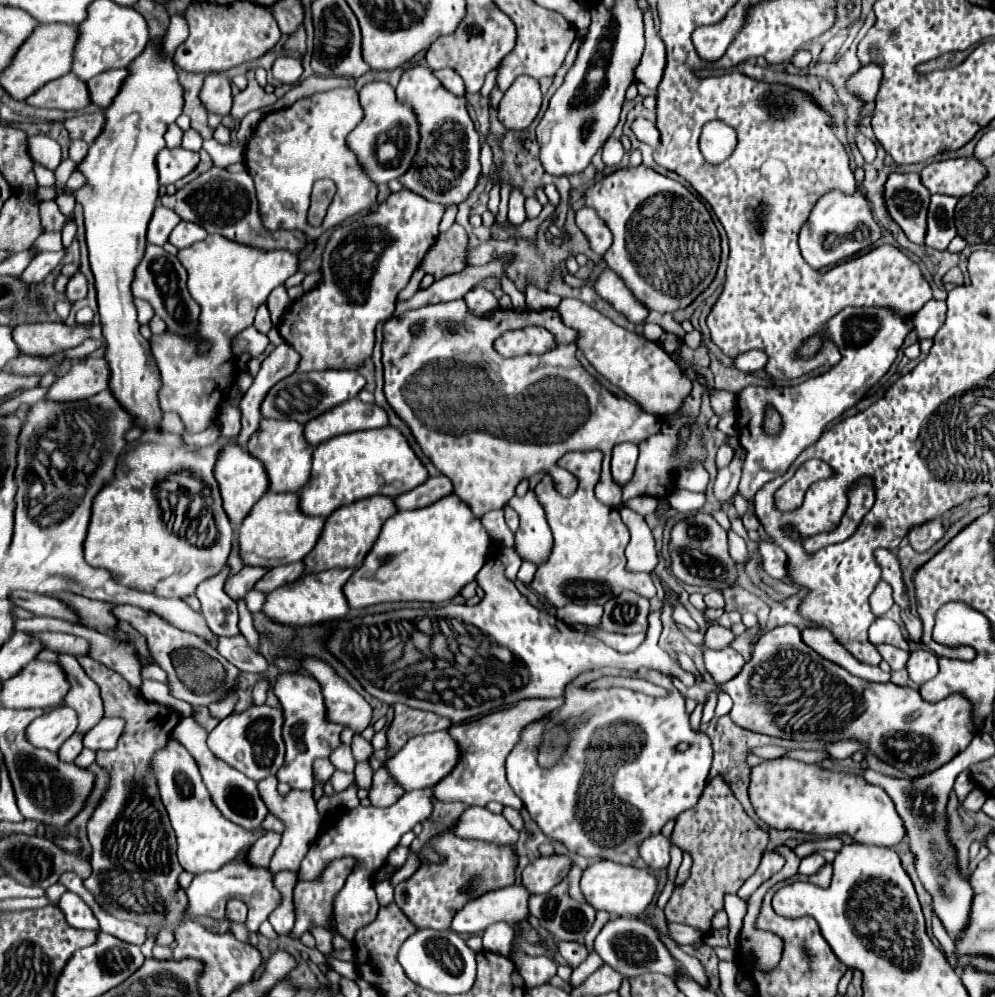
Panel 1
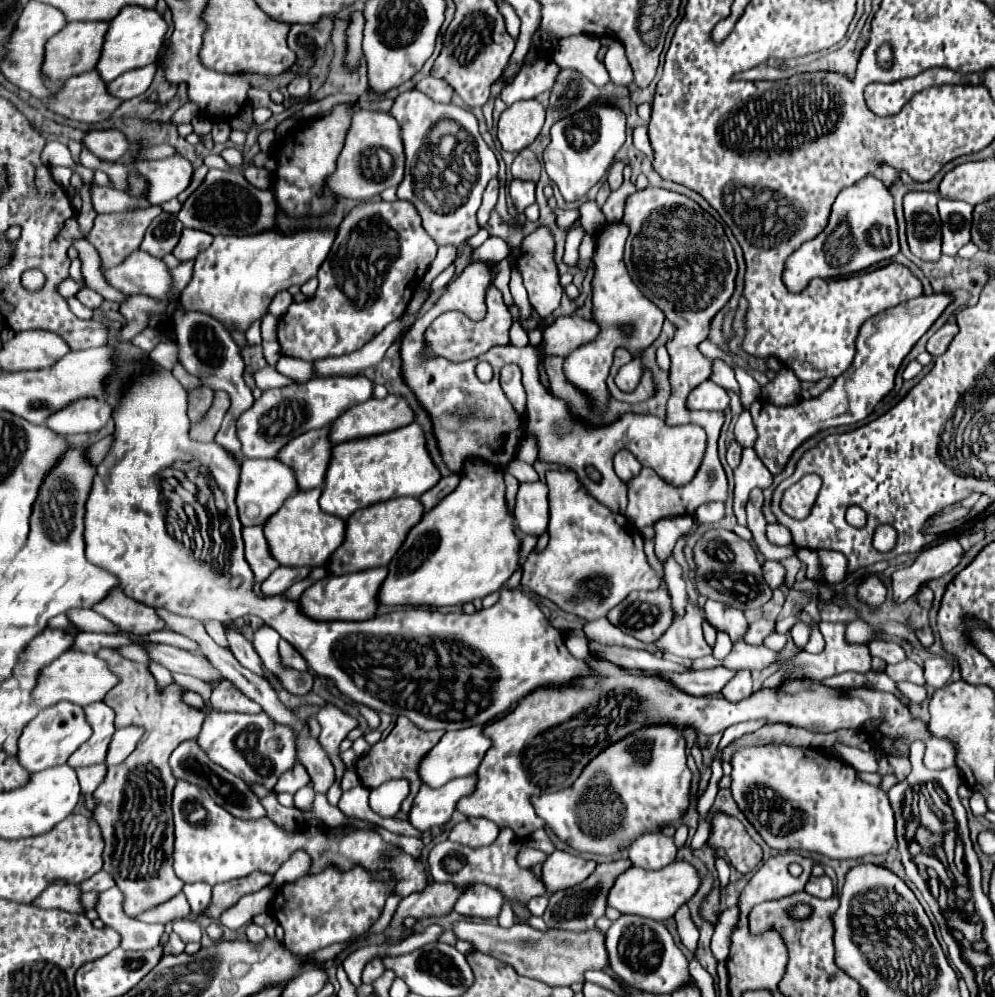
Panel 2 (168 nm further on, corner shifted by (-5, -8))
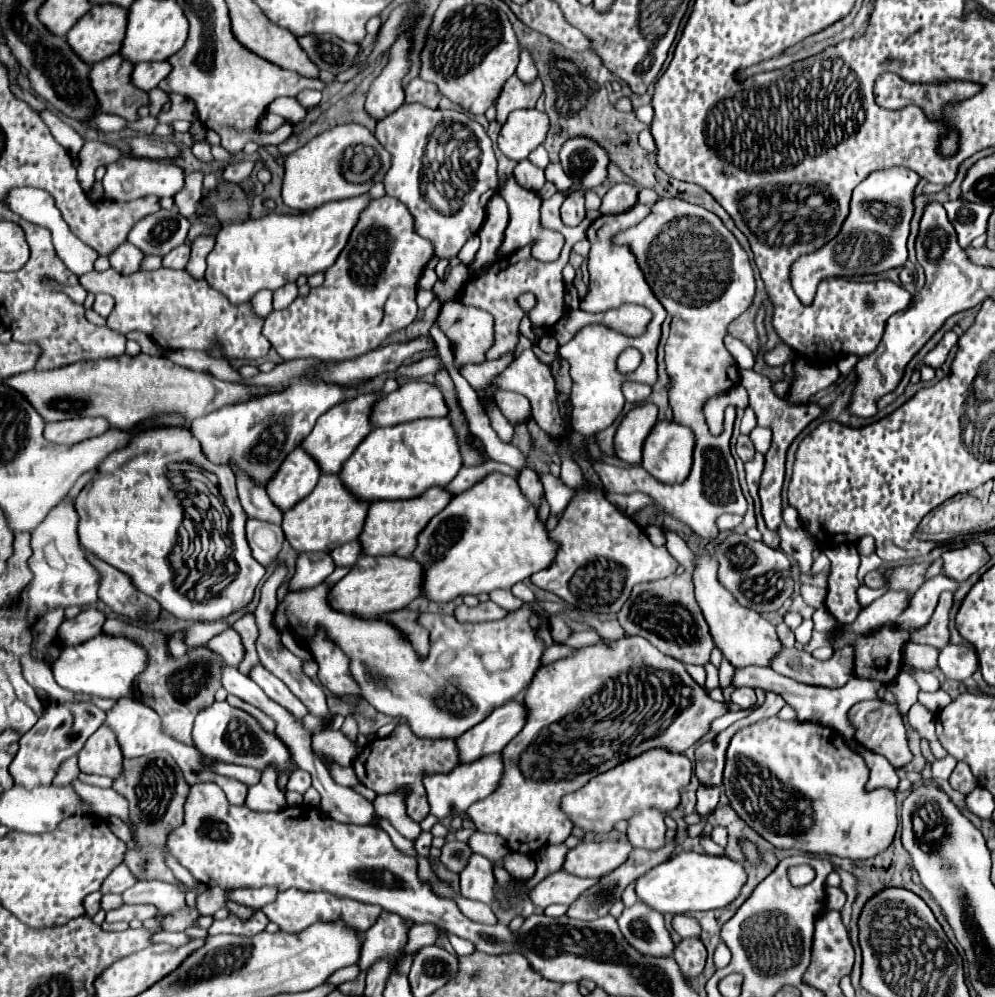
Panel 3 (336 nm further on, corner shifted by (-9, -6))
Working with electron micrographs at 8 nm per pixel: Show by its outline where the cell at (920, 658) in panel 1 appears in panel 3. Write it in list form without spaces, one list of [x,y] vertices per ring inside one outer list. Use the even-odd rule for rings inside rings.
[[[950,643],[940,651],[938,667],[946,675],[946,679],[964,681],[976,671],[978,659],[976,659],[976,653],[972,649],[968,649],[966,645],[952,645]]]

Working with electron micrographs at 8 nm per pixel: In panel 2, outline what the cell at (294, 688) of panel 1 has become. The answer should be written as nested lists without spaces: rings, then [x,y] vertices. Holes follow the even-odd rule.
[[[296,763],[296,767],[294,767],[294,771],[288,771],[288,773],[284,773],[280,779],[278,779],[278,783],[276,783],[276,793],[282,793],[282,791],[286,791],[286,793],[296,793],[298,789],[302,789],[306,783],[310,781],[310,777],[308,777],[308,773],[306,773],[306,769],[302,767],[302,763]]]

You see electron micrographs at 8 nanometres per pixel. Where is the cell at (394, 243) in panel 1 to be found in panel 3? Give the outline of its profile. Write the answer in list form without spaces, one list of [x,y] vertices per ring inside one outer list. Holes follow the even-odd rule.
[[[384,195],[382,199],[370,201],[370,205],[360,213],[358,225],[354,225],[350,239],[336,263],[326,269],[326,279],[318,289],[310,289],[306,297],[298,297],[288,309],[272,311],[266,317],[262,335],[270,341],[270,345],[278,351],[282,359],[300,359],[300,357],[316,357],[322,361],[346,361],[356,359],[376,347],[394,331],[408,327],[416,313],[416,289],[418,279],[422,277],[424,267],[434,257],[434,245],[430,241],[418,237],[414,233],[414,217],[406,205],[398,199]]]

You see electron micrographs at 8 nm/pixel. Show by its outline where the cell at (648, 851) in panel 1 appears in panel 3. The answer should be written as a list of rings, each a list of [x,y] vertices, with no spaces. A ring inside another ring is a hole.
[[[644,809],[636,813],[628,823],[628,839],[634,847],[656,851],[666,845],[664,813],[656,809]]]

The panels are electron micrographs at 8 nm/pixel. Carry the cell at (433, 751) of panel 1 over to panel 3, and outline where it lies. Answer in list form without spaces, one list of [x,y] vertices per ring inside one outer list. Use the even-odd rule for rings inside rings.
[[[510,701],[494,713],[490,713],[482,723],[462,733],[462,737],[456,739],[458,745],[458,759],[462,765],[474,763],[480,757],[500,753],[510,739],[518,735],[518,731],[524,727],[526,711],[522,709],[522,703]]]

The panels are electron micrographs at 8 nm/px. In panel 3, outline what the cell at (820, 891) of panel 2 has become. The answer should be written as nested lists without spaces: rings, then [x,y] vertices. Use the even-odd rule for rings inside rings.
[[[826,887],[826,907],[828,909],[842,909],[846,895],[840,887]]]

